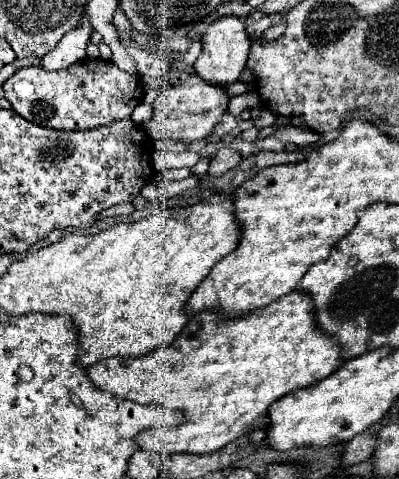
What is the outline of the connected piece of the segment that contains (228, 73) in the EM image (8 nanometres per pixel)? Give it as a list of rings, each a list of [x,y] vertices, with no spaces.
[[[236,16],[220,18],[214,24],[210,24],[208,32],[202,36],[202,42],[204,42],[204,52],[200,54],[200,58],[194,64],[196,74],[202,80],[206,80],[214,86],[220,86],[220,88],[228,88],[230,84],[238,82],[242,70],[246,68],[246,60],[250,54],[250,40],[246,36],[244,22]]]

